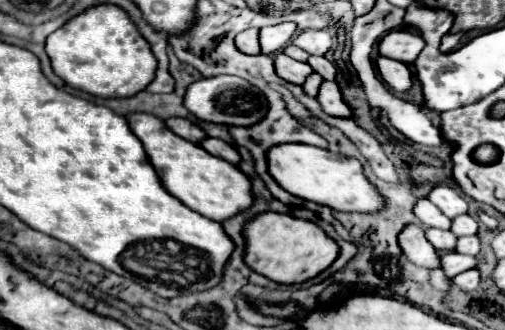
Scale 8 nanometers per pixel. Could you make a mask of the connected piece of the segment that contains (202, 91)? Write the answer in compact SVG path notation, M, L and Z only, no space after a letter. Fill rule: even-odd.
M217 75L217 77L201 79L193 83L185 95L185 107L203 121L239 125L239 127L251 127L259 123L267 113L265 95L257 87L249 83L245 85L245 81L241 83L241 77L233 77L233 75Z

